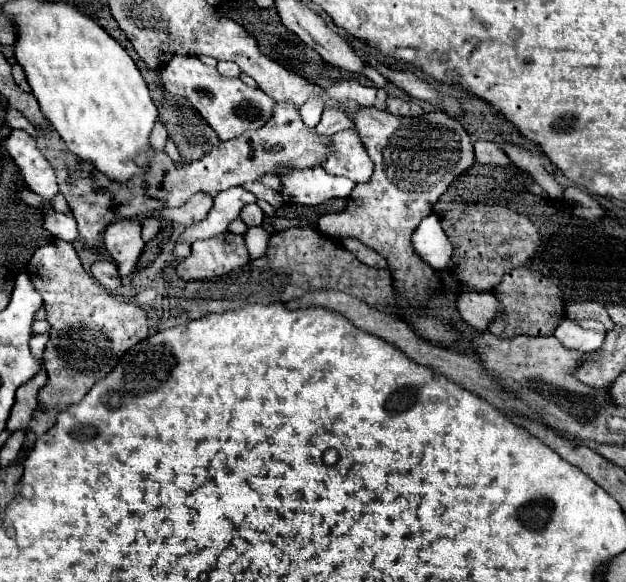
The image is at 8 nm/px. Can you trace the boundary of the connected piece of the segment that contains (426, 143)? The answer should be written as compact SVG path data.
M359 107L355 113L351 113L351 119L355 121L355 131L361 143L365 145L369 157L373 159L375 171L367 183L359 183L353 187L351 195L347 197L345 211L323 215L319 219L319 229L325 231L325 235L337 239L355 237L373 251L379 251L379 255L389 265L397 293L403 295L413 309L423 307L429 303L431 295L441 287L441 281L437 273L415 253L411 245L411 235L421 223L421 219L433 213L433 205L451 185L451 181L475 163L473 141L469 133L463 129L463 125L443 111L425 113L421 117L395 117L389 111L379 111L375 107Z

